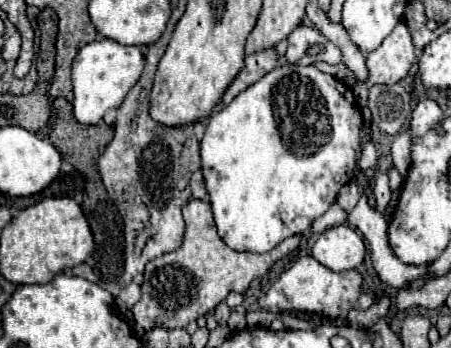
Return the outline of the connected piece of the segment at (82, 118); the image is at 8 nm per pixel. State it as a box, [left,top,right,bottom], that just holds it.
[71,39,145,125]

